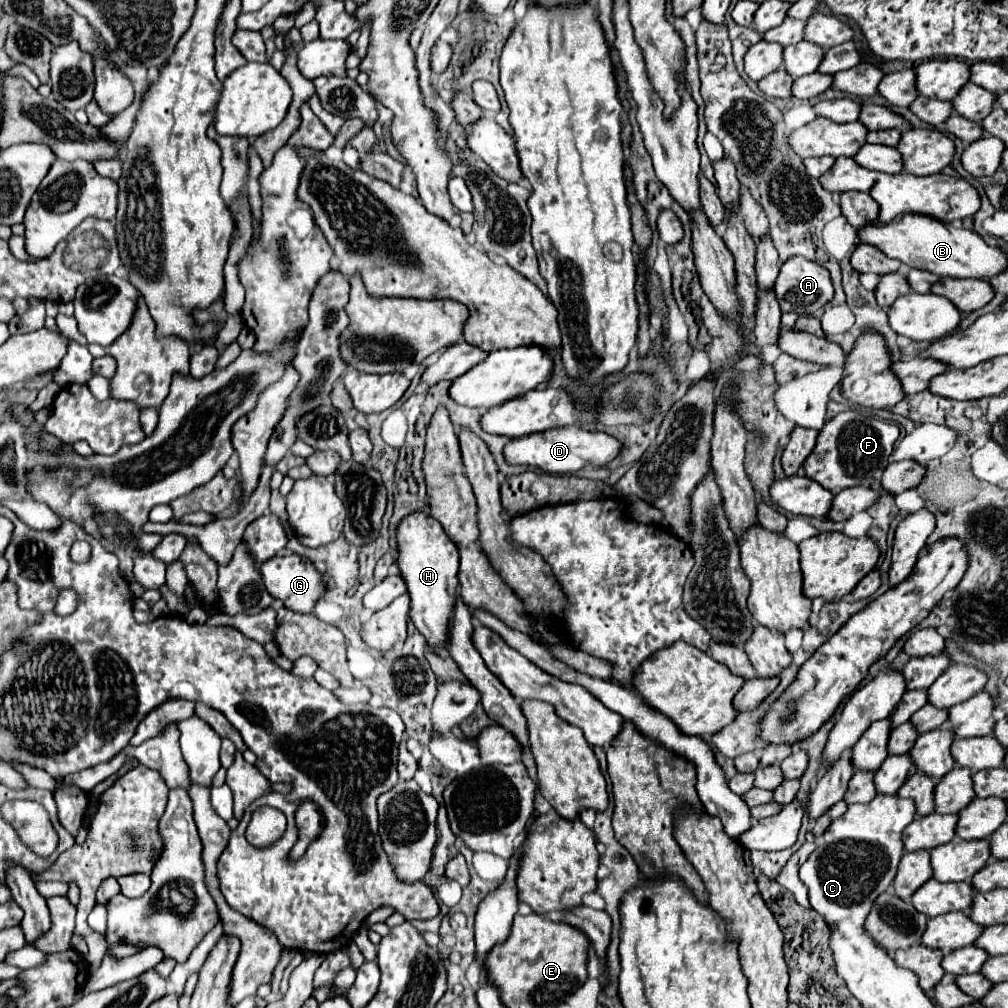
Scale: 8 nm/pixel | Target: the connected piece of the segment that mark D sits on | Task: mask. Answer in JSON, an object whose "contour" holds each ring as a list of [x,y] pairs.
{"contour":[[[571,425],[571,427],[549,429],[543,433],[533,433],[527,437],[511,439],[505,445],[503,455],[509,465],[539,467],[541,471],[547,471],[547,473],[571,473],[571,471],[579,471],[587,463],[601,467],[607,461],[615,459],[619,451],[621,451],[621,443],[615,437],[605,435],[605,433],[591,433],[577,425]]]}

